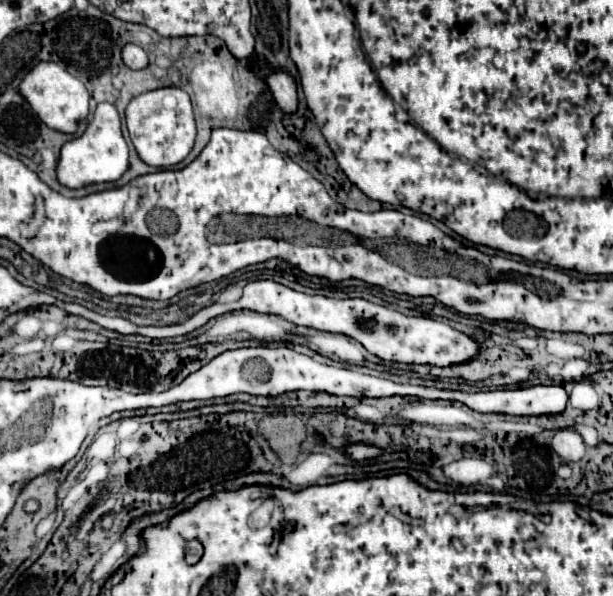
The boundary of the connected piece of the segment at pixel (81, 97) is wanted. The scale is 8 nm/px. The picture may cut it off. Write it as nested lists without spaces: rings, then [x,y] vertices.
[[[42,61],[30,69],[21,81],[19,93],[39,115],[39,119],[57,131],[77,131],[79,123],[85,121],[90,112],[90,94],[85,85],[57,63]]]

